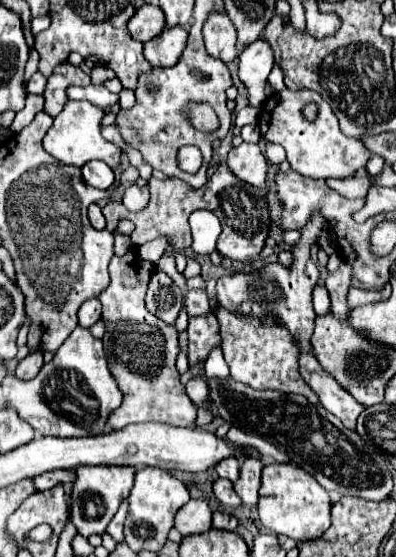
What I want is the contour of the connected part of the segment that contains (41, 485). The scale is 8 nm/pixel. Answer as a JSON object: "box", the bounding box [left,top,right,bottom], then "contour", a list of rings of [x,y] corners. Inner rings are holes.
{"box":[33,471,75,491],"contour":[[[49,471],[49,473],[43,473],[39,477],[33,477],[33,485],[37,491],[45,491],[45,489],[51,489],[55,487],[57,483],[65,483],[65,481],[73,481],[75,479],[75,473],[67,473],[67,471]]]}

